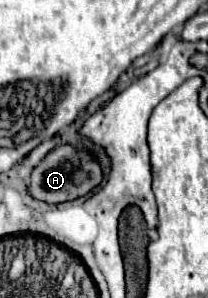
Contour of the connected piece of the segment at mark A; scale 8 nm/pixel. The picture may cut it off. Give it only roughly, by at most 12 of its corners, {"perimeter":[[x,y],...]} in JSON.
{"perimeter":[[58,146],[32,170],[30,196],[50,204],[90,194],[102,180],[92,154]]}

